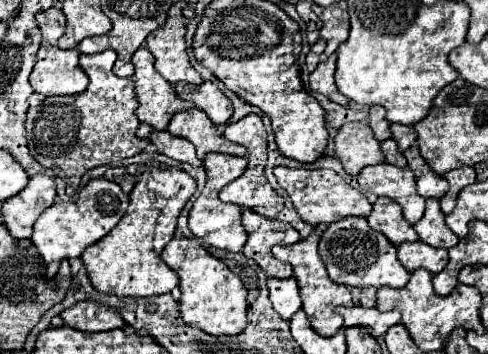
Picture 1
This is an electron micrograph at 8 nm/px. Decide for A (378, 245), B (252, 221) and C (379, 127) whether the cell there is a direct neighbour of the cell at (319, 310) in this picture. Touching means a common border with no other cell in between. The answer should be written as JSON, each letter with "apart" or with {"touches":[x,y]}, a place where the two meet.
{"A":{"touches":[326,269]},"B":{"touches":[282,261]},"C":"apart"}

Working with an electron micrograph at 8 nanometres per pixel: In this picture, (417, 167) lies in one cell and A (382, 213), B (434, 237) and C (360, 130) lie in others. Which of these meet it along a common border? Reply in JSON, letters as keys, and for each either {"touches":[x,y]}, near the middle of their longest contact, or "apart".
{"A":"apart","B":{"touches":[433,197]},"C":"apart"}

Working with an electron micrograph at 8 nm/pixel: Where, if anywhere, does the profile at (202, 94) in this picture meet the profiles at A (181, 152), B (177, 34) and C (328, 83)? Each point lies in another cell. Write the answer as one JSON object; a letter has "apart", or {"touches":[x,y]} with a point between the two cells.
{"A":"apart","B":{"touches":[189,83]},"C":"apart"}

